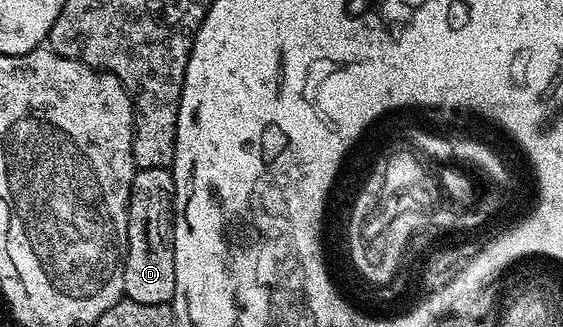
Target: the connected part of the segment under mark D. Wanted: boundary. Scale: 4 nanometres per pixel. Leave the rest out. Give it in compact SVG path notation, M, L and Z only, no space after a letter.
M138 168L132 178L128 206L124 296L132 302L170 304L175 294L174 174L170 168Z

